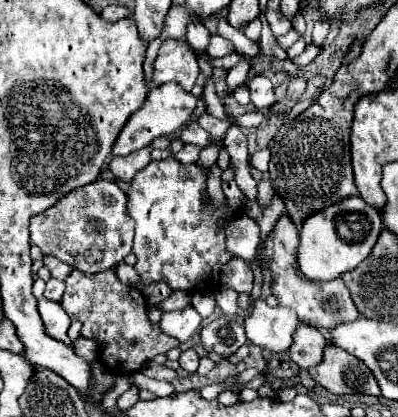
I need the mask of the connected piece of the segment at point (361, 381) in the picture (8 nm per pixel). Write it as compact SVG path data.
M326 345L322 363L306 369L312 379L334 395L364 393L380 397L380 387L372 371L354 355L340 347Z

